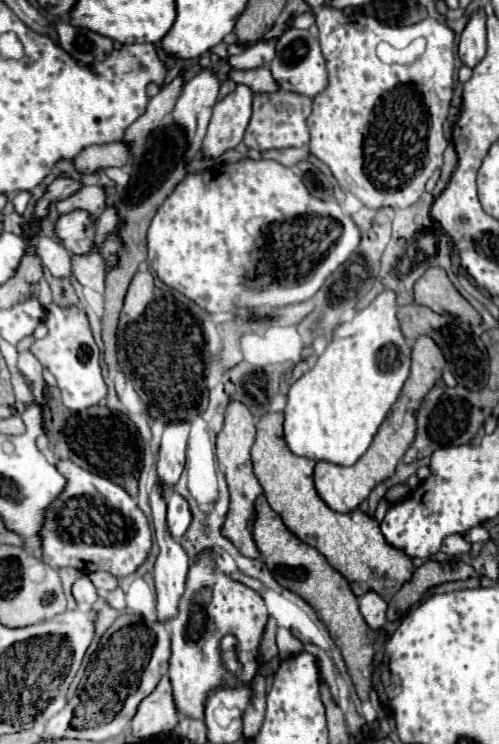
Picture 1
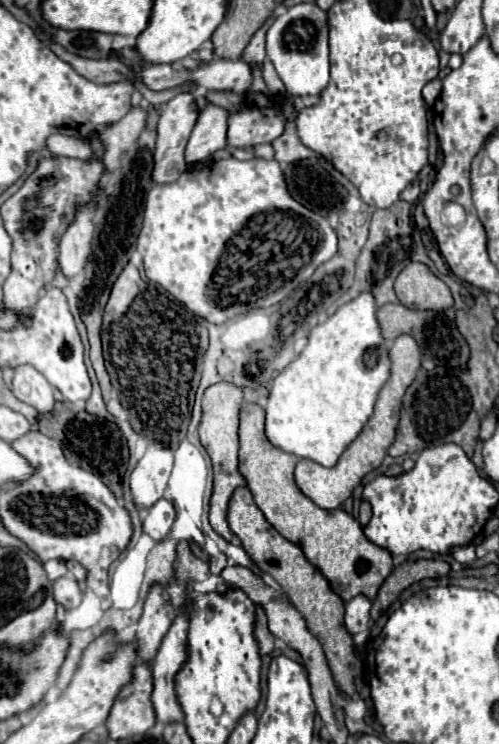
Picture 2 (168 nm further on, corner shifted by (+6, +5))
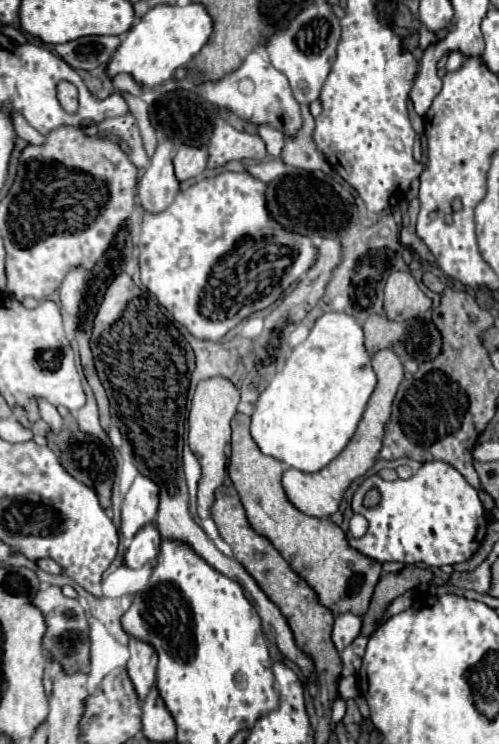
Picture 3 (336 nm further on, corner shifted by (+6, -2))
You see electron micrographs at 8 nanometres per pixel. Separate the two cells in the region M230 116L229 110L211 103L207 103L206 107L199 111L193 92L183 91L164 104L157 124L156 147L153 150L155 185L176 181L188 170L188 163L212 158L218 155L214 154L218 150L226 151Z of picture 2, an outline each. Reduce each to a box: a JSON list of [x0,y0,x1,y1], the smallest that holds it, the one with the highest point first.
[[153,92,199,185],[186,103,230,163]]

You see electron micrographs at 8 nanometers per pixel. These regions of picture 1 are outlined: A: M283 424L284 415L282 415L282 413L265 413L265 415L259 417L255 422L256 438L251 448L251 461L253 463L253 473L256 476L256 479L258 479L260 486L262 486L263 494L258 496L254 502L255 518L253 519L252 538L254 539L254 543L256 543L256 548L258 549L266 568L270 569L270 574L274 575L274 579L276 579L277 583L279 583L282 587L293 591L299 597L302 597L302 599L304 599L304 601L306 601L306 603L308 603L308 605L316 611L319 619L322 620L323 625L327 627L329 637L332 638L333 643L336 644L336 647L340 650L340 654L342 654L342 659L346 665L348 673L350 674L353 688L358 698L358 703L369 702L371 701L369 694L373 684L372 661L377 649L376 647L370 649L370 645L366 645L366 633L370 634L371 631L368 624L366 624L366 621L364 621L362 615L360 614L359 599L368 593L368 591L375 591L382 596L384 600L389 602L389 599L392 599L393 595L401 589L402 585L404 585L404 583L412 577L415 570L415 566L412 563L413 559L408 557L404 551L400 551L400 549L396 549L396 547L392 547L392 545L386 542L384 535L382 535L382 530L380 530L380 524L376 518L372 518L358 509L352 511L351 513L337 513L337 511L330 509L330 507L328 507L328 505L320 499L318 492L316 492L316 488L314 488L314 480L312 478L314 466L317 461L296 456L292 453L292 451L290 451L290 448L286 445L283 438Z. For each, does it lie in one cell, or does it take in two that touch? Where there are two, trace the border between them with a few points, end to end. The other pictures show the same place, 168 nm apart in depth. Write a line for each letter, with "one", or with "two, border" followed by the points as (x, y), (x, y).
A: two, border (262, 494), (283, 524), (301, 540), (313, 546), (347, 582), (351, 592), (358, 599)

